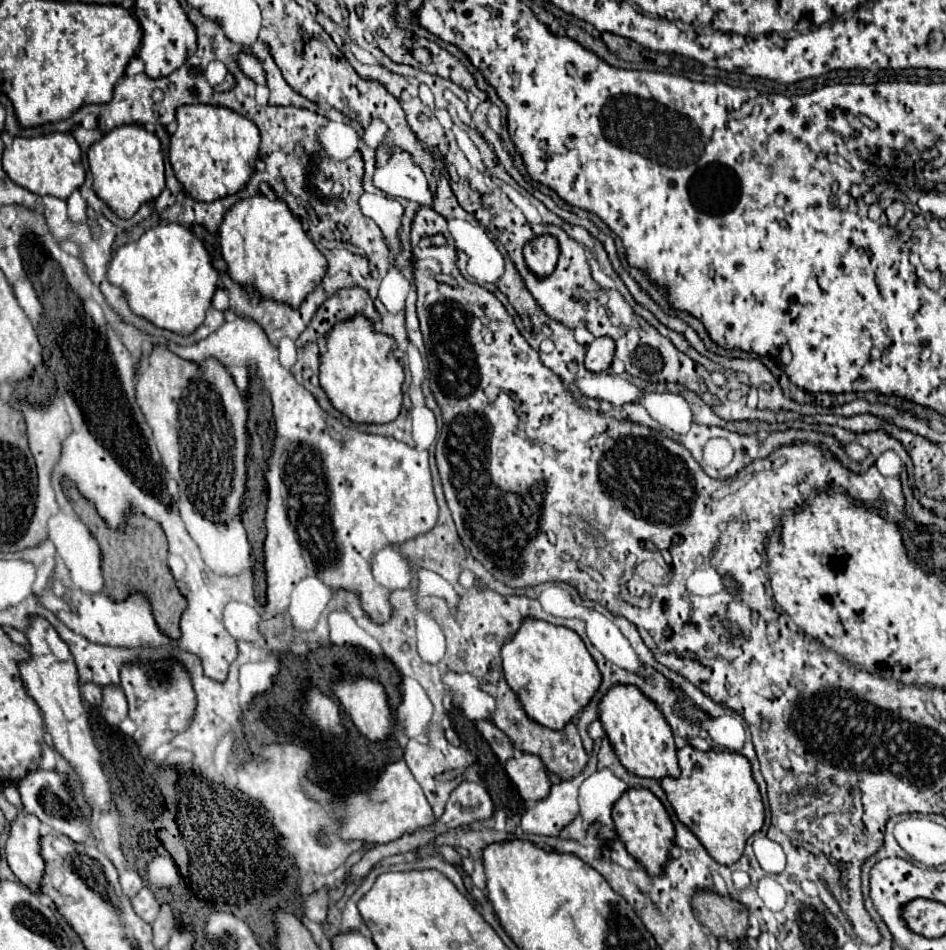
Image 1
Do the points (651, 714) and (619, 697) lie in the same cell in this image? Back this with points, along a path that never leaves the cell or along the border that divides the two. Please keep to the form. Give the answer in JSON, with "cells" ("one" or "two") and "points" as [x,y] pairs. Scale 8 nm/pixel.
{"cells":"one","points":[[631,717]]}

